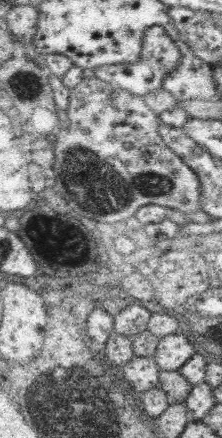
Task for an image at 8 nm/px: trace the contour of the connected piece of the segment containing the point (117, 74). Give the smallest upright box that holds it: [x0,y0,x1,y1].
[91,26,180,96]

